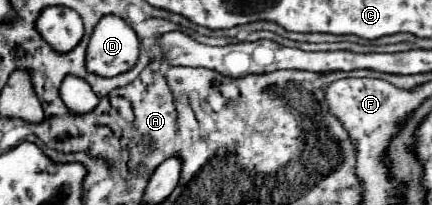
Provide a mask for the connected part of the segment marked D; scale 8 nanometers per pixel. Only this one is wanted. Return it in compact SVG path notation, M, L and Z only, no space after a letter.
M104 16L90 38L86 68L98 76L116 76L128 72L138 60L140 40L122 18Z

